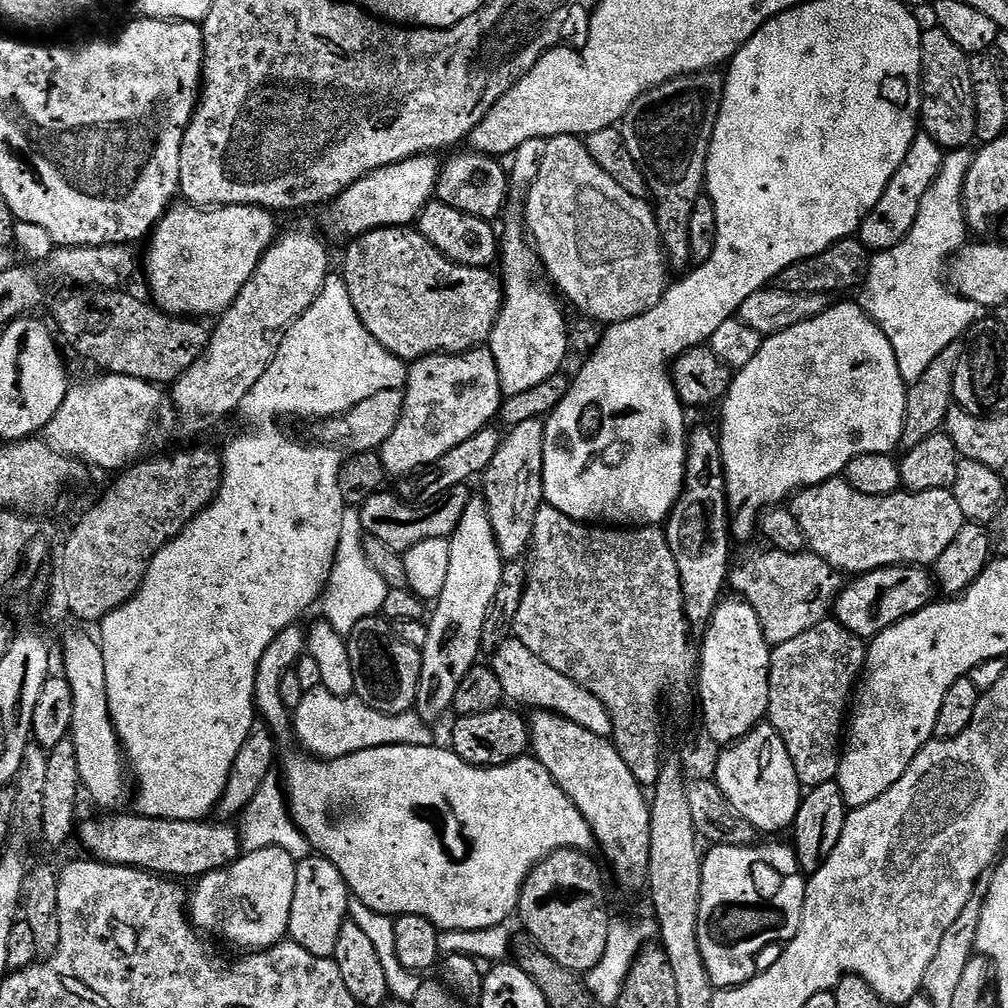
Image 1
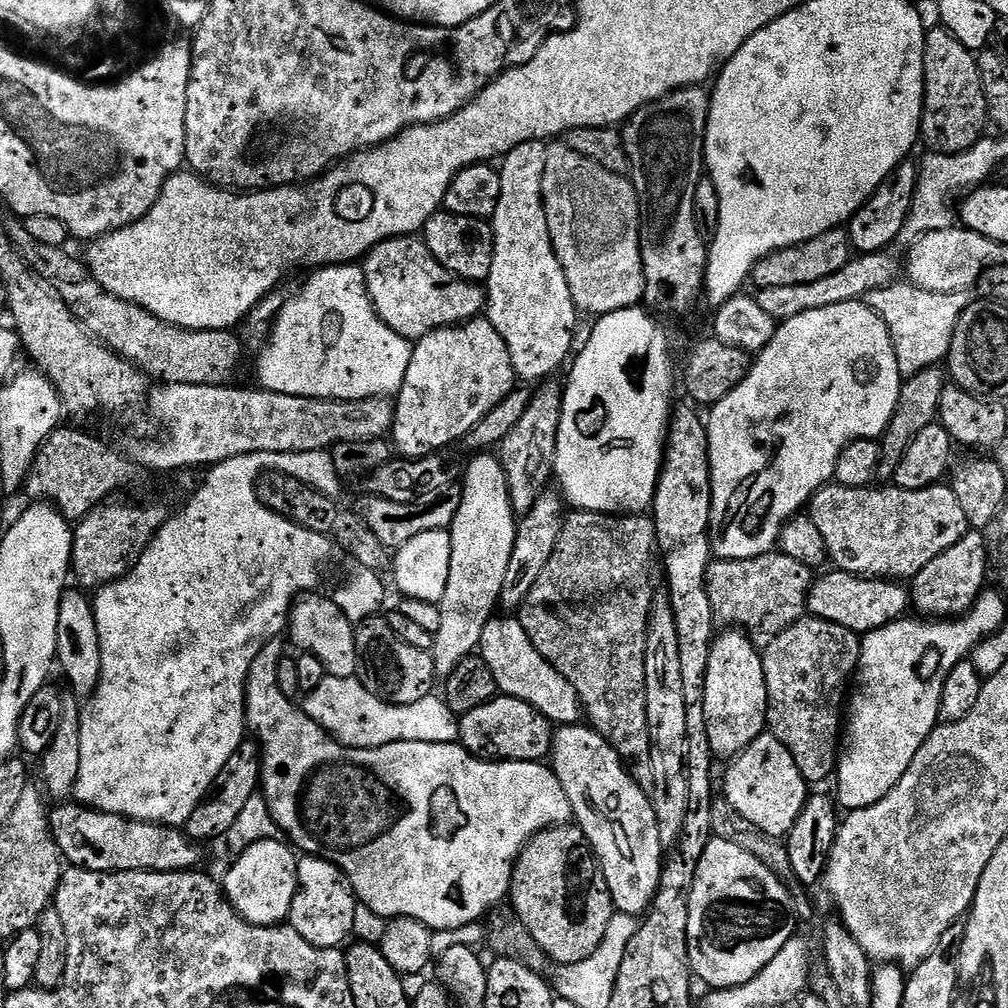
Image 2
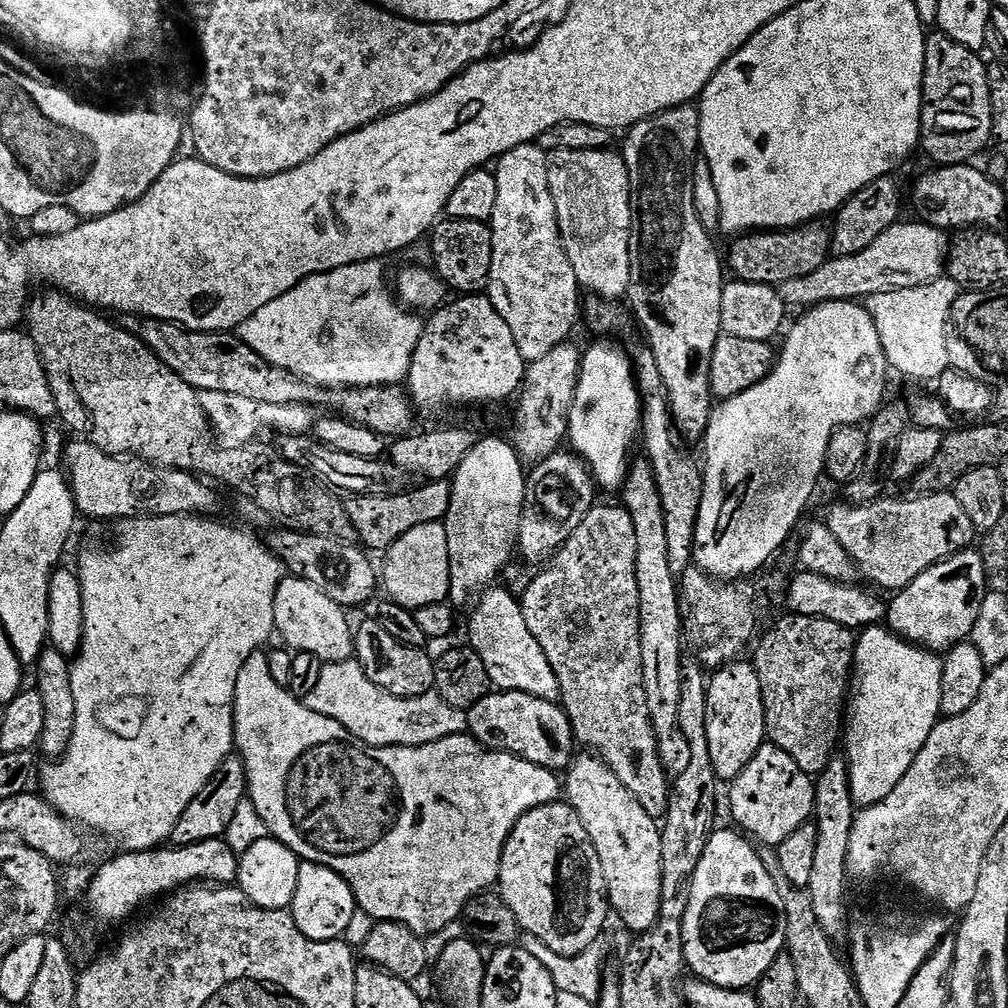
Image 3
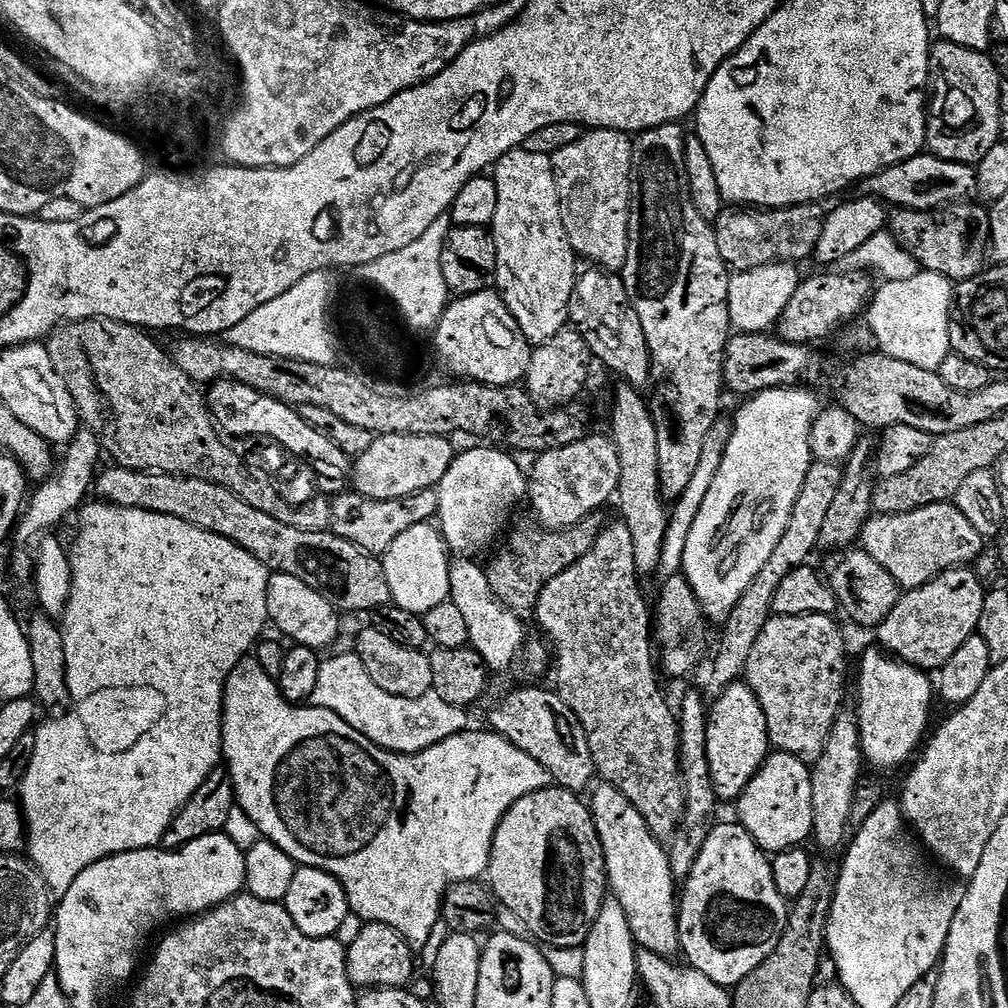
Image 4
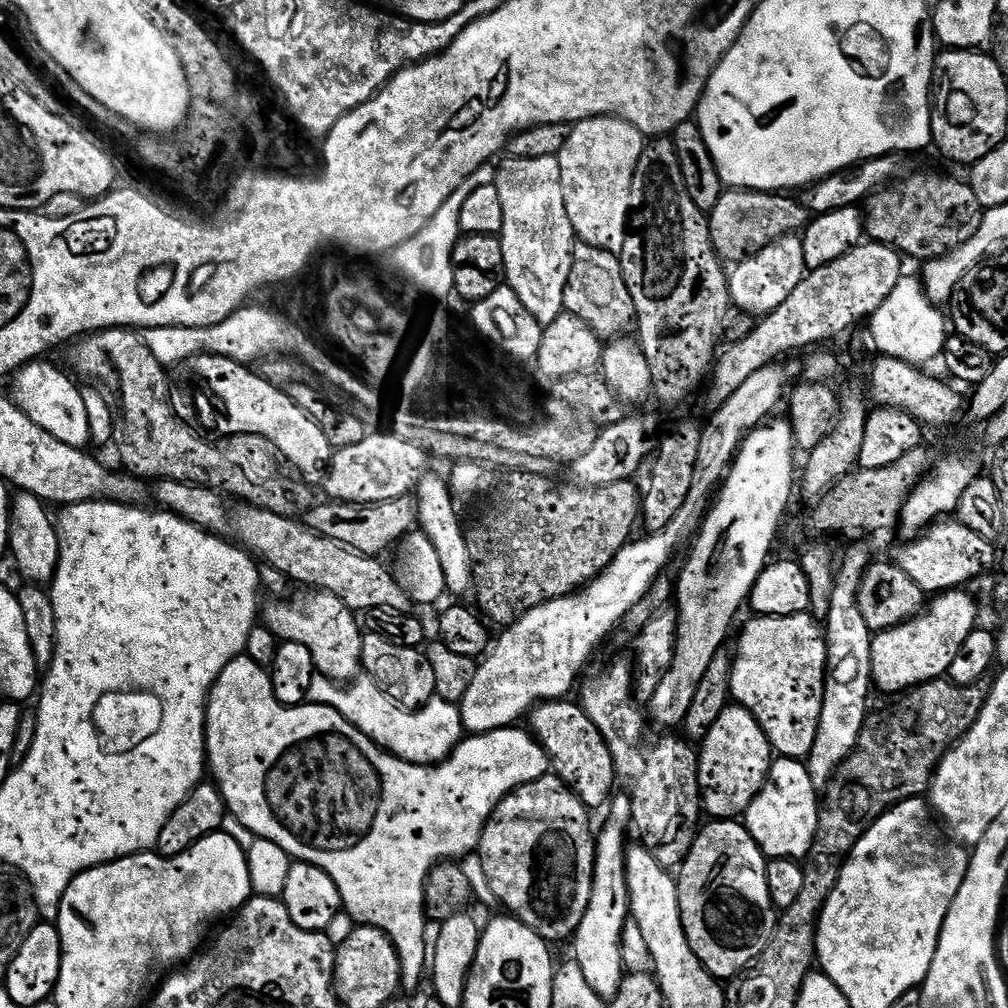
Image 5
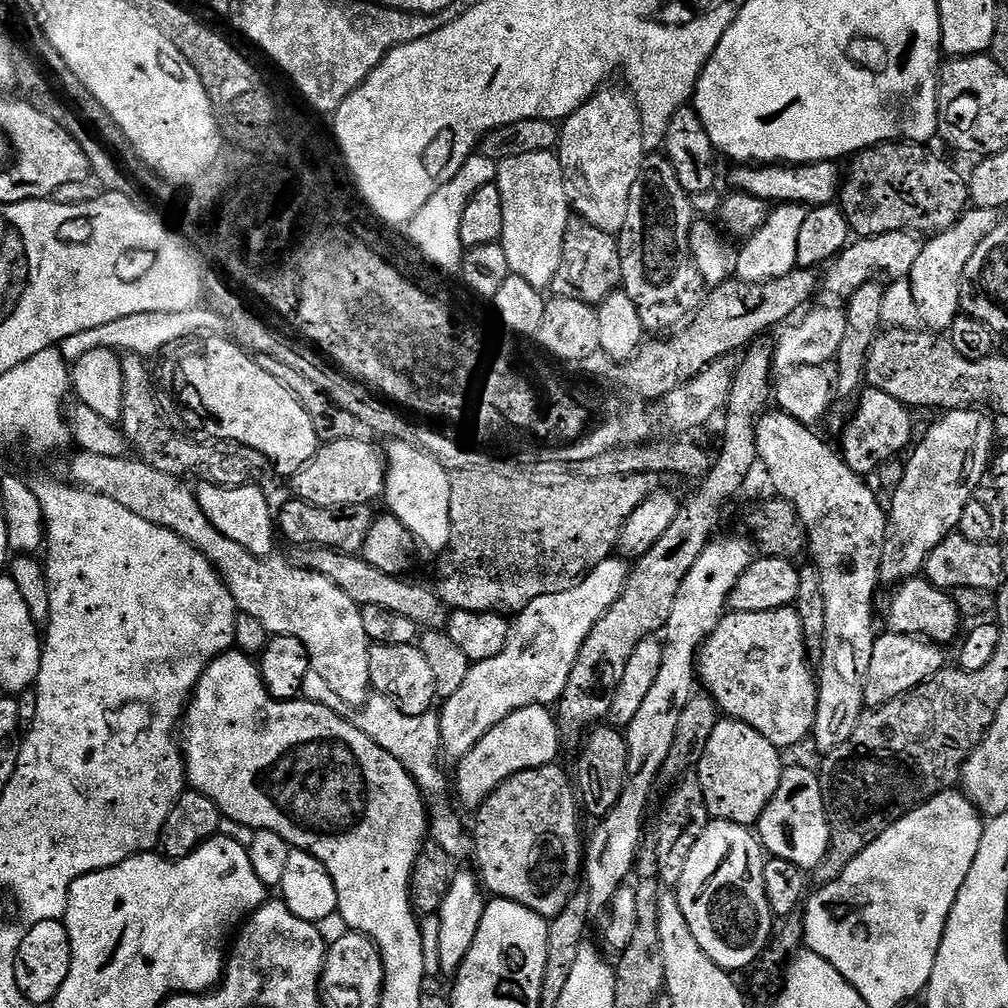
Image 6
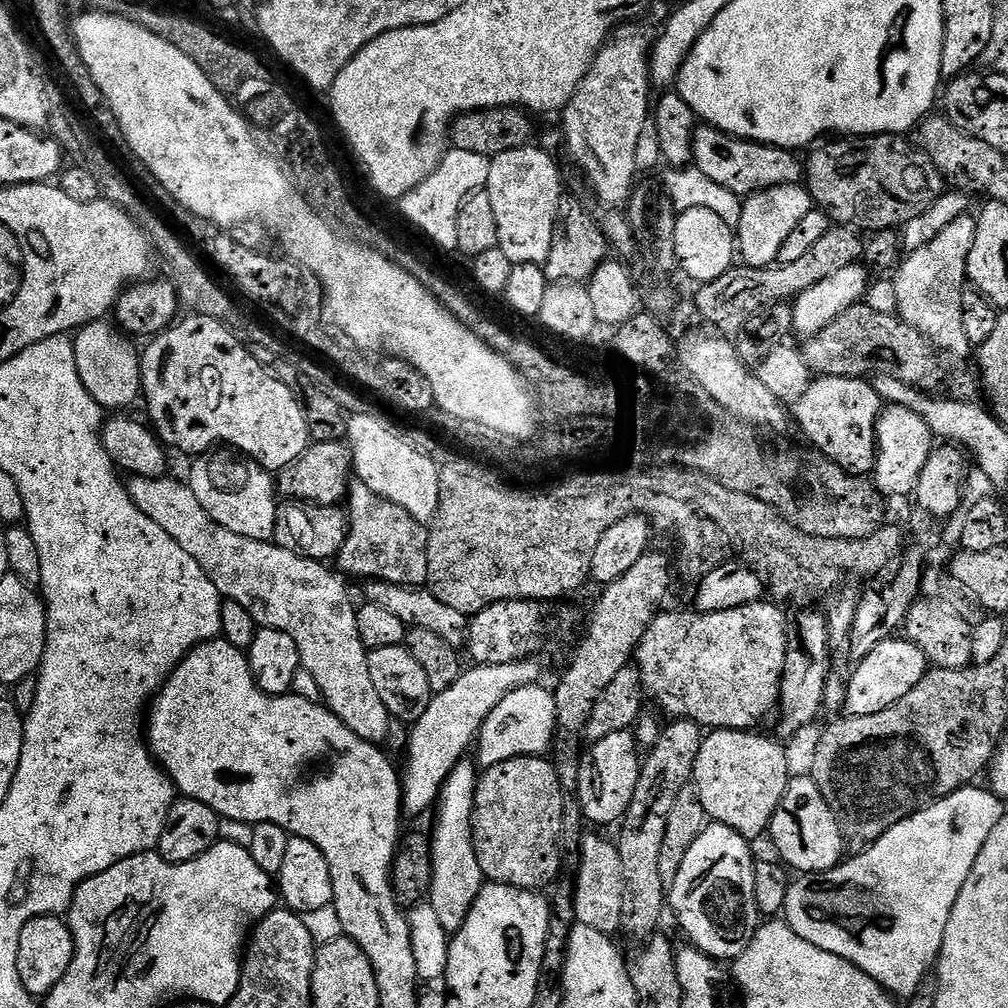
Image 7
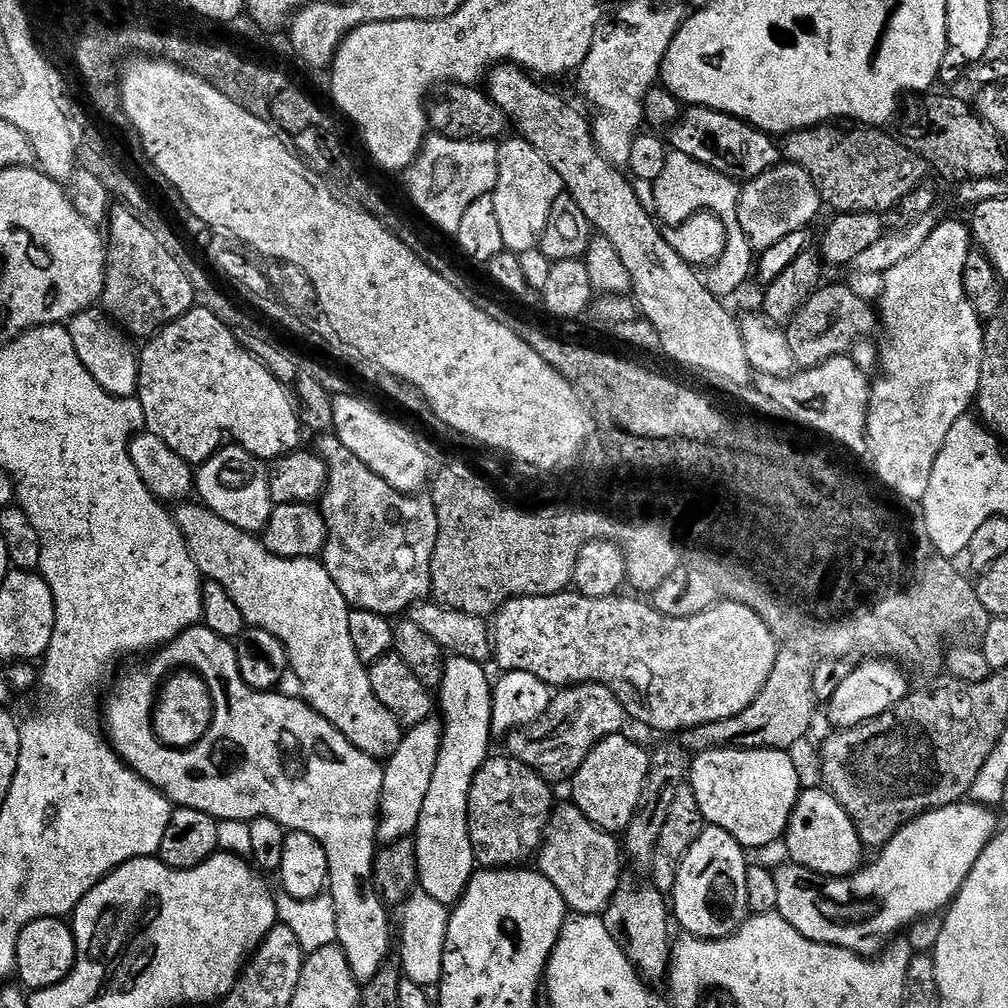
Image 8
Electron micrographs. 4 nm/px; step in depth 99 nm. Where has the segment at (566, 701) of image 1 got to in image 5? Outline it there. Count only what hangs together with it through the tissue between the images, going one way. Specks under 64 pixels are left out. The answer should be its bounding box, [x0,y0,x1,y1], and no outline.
[414,474,473,596]

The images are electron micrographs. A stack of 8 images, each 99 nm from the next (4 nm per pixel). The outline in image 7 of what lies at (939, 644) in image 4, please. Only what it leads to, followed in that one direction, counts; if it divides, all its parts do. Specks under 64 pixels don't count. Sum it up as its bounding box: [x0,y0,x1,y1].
[844,638,930,716]

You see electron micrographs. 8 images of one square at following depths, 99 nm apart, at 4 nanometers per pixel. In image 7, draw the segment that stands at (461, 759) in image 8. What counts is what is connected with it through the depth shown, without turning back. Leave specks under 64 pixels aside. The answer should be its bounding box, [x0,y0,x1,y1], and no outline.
[430,758,486,934]

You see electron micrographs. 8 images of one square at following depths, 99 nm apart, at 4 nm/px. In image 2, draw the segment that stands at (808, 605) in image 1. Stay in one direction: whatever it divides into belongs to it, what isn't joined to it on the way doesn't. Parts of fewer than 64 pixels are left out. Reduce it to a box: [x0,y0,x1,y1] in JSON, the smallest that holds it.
[704,550,813,650]

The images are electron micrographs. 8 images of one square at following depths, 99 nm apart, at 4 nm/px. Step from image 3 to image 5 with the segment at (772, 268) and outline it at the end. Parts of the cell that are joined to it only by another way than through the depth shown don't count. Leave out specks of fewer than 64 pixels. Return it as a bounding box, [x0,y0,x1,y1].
[707,188,810,266]

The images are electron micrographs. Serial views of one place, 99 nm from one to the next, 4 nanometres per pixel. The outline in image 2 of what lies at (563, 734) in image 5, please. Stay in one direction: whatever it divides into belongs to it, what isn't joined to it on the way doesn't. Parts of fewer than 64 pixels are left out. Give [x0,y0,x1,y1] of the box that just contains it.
[459,694,554,761]

